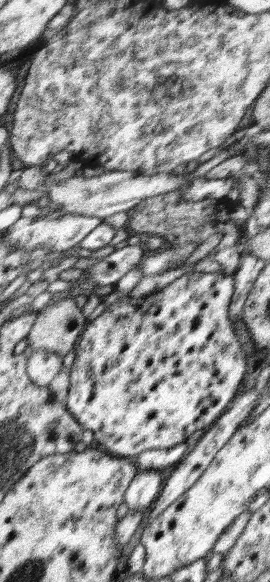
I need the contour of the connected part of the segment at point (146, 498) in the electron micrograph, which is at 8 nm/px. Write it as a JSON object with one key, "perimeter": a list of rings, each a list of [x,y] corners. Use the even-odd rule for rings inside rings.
{"perimeter":[[[139,470],[136,477],[132,479],[128,489],[125,491],[124,502],[128,506],[128,511],[130,513],[144,513],[147,508],[149,508],[152,503],[154,503],[156,497],[159,497],[160,487],[162,487],[163,482],[160,478],[159,470]]]}

